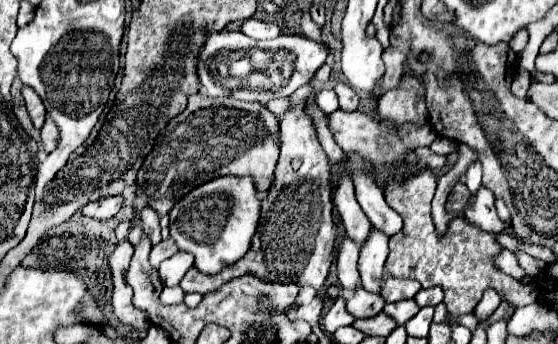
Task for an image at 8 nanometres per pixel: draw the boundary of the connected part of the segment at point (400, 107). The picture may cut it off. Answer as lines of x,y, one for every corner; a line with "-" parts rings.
410,70
406,72
398,88
386,92
378,100
378,116
382,120
388,120
396,128
408,122
416,126
428,122
428,110
424,106
424,90
420,82
414,76
410,76

